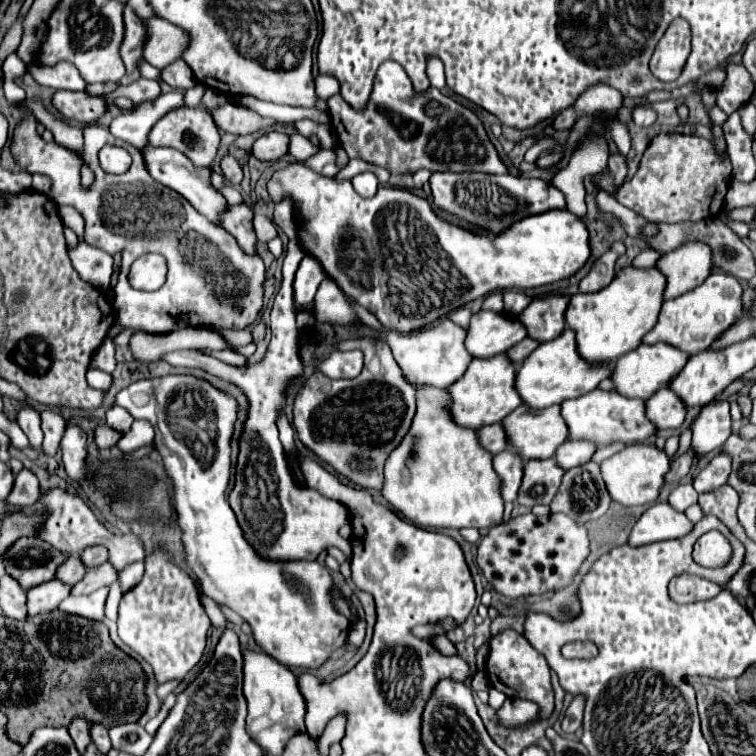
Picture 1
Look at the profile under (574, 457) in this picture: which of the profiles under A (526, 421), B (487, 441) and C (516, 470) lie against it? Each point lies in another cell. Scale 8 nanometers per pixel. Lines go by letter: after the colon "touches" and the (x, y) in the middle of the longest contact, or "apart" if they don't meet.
A: touches (558, 447)
B: apart
C: apart

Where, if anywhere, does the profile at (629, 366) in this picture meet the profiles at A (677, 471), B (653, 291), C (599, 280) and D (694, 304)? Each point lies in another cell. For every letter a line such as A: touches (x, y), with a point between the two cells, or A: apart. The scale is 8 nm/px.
A: apart
B: touches (627, 352)
C: apart
D: touches (668, 344)

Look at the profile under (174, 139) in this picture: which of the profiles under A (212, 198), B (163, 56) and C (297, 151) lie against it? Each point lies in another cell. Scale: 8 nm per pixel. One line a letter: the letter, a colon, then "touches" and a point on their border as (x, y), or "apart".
A: touches (180, 152)
B: apart
C: apart

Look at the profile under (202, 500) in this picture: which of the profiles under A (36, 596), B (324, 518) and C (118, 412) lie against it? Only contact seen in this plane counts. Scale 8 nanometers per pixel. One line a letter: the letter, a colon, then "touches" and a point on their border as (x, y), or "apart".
A: apart
B: touches (253, 546)
C: touches (126, 410)

